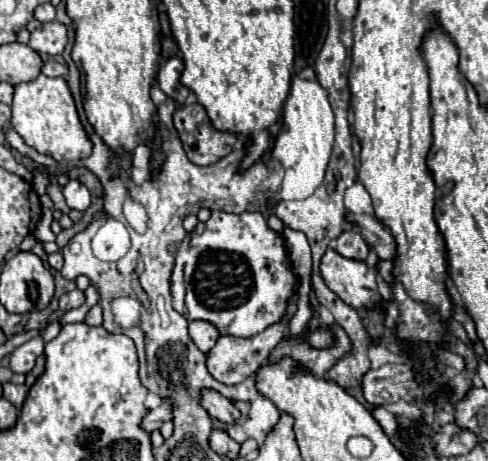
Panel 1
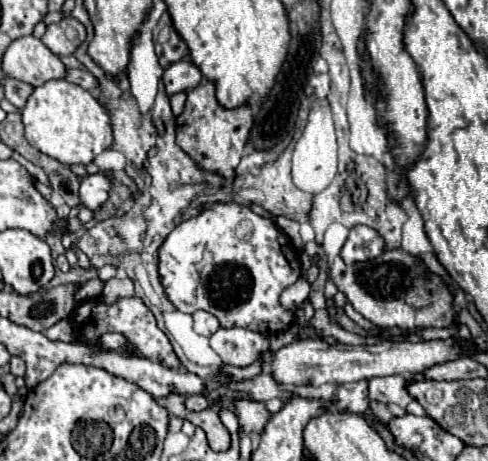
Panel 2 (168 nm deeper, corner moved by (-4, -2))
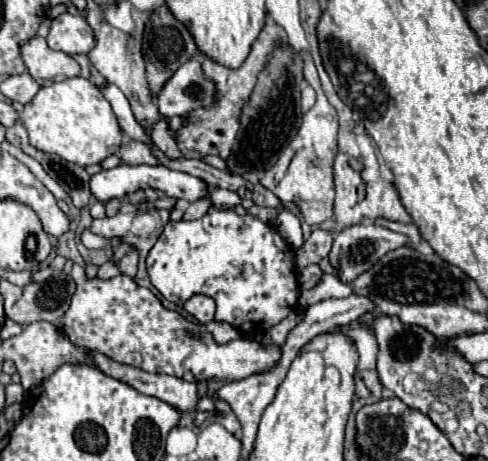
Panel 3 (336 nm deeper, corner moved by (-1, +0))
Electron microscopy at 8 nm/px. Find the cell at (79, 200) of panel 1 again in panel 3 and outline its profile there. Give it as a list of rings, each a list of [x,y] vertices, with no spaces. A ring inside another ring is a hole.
[[[119,165],[119,167],[109,169],[109,171],[99,171],[97,175],[91,177],[91,195],[97,201],[101,201],[101,203],[105,203],[109,199],[115,199],[115,197],[121,199],[127,193],[133,193],[137,189],[147,189],[147,187],[159,189],[159,191],[167,193],[173,199],[183,199],[185,197],[187,201],[197,201],[199,197],[209,195],[211,203],[215,207],[221,207],[221,209],[233,209],[235,205],[241,203],[241,197],[237,193],[227,191],[227,189],[219,189],[219,187],[209,187],[203,179],[187,175],[187,173],[181,173],[181,171],[173,171],[173,169],[165,167],[165,165],[155,165],[155,167],[151,167],[151,165],[137,165],[137,167]]]

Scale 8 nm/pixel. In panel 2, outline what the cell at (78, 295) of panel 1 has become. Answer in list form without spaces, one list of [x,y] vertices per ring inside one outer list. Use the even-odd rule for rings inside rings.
[[[96,277],[96,279],[90,279],[90,281],[76,293],[76,301],[80,303],[80,301],[84,301],[84,299],[92,299],[92,297],[100,295],[102,287],[104,287],[104,281],[100,281],[98,277]]]

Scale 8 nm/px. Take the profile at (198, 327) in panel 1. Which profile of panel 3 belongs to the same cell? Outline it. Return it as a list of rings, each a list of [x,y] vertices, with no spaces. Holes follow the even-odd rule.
[[[195,295],[191,297],[183,309],[187,313],[191,313],[199,323],[207,325],[213,321],[213,315],[215,315],[215,301],[211,301],[211,297],[205,297],[205,295]]]

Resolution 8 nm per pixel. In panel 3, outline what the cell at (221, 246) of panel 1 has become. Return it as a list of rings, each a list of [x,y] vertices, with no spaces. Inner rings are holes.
[[[211,207],[195,221],[169,221],[147,255],[147,273],[153,287],[171,303],[181,307],[193,295],[207,295],[217,305],[217,321],[233,325],[241,333],[263,335],[295,311],[299,283],[293,263],[293,249],[279,237],[277,229],[253,215],[237,215],[231,209]]]

